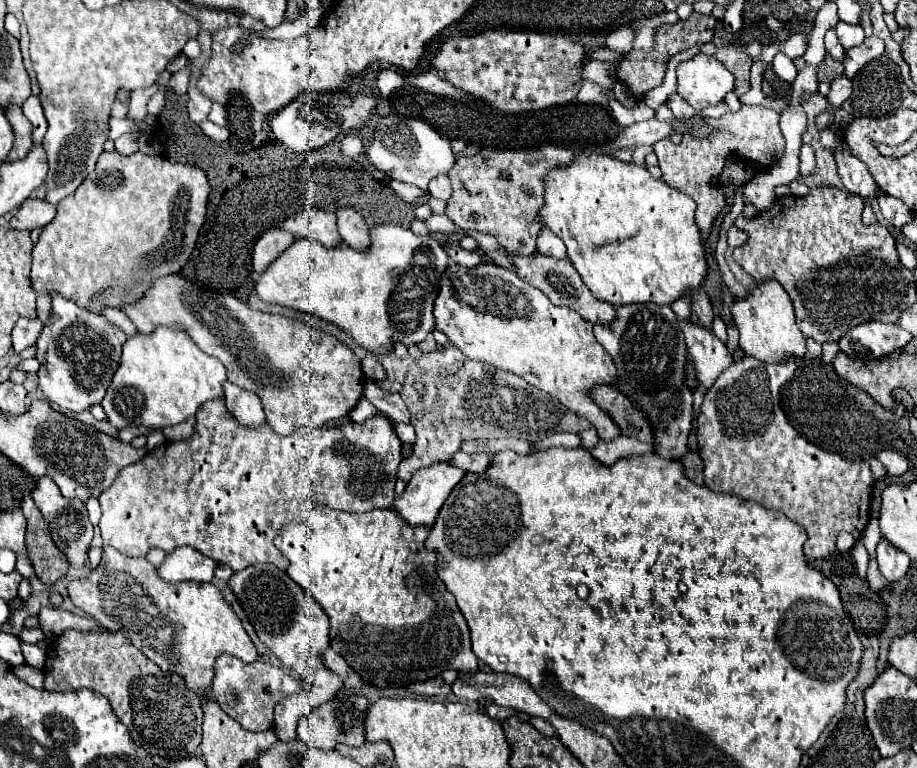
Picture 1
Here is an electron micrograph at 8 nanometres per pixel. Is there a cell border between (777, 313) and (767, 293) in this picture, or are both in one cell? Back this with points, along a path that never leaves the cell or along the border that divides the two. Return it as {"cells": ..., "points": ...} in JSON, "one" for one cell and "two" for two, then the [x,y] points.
{"cells":"one","points":[[777,302]]}

